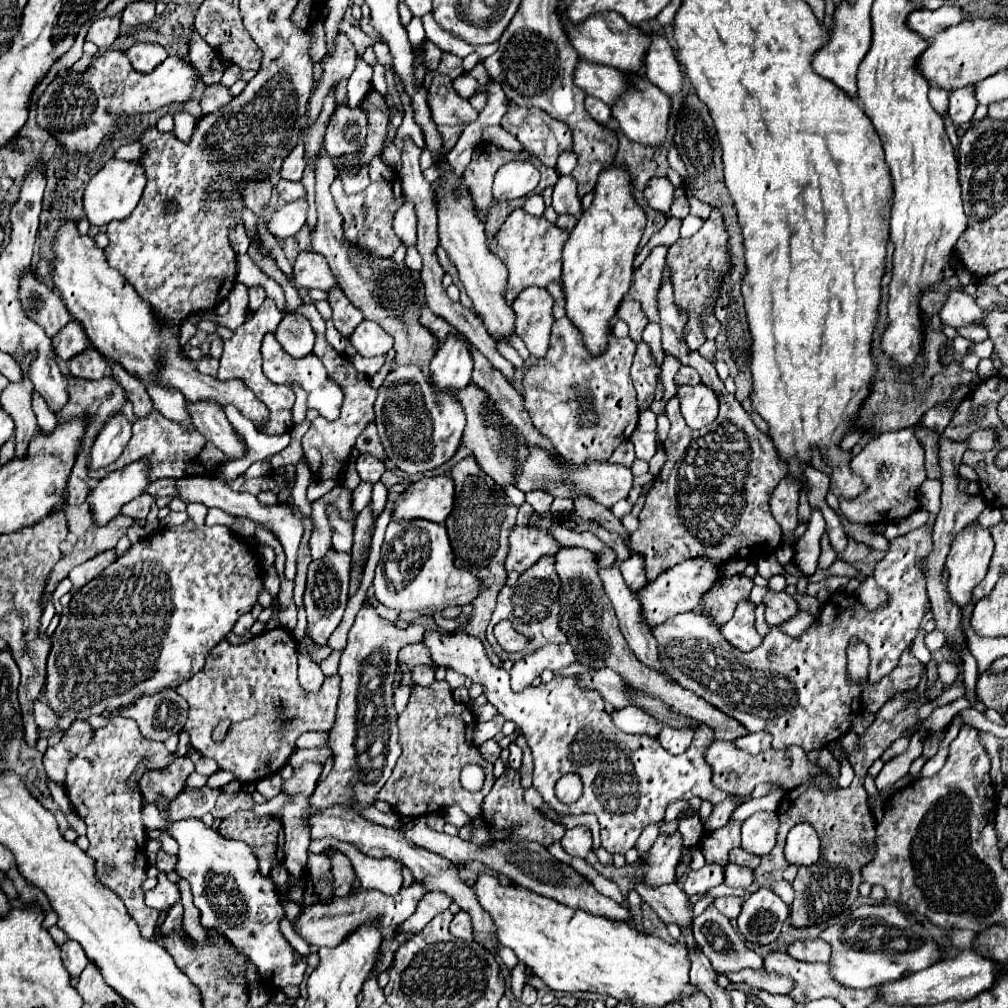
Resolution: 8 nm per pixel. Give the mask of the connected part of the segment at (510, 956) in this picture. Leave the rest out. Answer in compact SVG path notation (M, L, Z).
M499 945L498 956L501 958L501 961L507 966L510 971L512 971L512 969L518 963L518 959L515 953L508 947Z

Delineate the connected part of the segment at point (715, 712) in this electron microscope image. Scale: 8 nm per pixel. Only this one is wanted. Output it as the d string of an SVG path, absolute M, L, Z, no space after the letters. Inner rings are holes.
M562 547L556 553L556 571L562 581L562 591L560 591L560 601L564 601L562 629L566 631L570 645L574 645L580 663L590 667L616 669L628 681L630 687L660 699L664 705L668 705L680 715L686 715L700 723L710 725L718 733L718 739L732 741L748 733L748 729L744 729L744 725L740 725L736 719L720 713L720 709L716 709L708 701L696 697L694 693L688 693L686 689L670 681L666 675L646 667L644 663L636 659L636 655L632 653L632 649L628 649L628 643L624 641L624 635L618 629L616 613L612 613L612 603L608 601L608 597L604 597L604 589L600 589L600 577L596 573L594 553L580 547Z

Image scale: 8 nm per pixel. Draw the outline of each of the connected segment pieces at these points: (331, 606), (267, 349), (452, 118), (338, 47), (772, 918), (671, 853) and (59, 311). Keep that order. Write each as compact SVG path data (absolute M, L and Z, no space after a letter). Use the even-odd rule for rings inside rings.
M330 549L322 559L312 561L308 567L308 583L306 583L306 593L304 593L308 633L320 645L328 641L332 631L342 621L342 613L348 603L348 579L350 579L350 553Z
M268 333L264 337L264 343L262 343L262 357L264 357L264 375L272 383L288 385L288 387L298 385L308 395L308 407L316 409L328 421L334 421L338 417L340 405L342 405L342 391L340 391L340 387L334 381L328 379L322 361L314 353L308 353L306 357L300 357L300 359L290 357L288 353L284 353L284 349L280 349L280 343L274 339L274 335Z
M436 74L428 90L428 105L432 109L432 119L436 125L460 125L472 123L478 113L462 99L454 87L452 79Z
M338 33L334 39L332 51L328 51L328 55L318 63L322 69L322 75L316 79L316 87L310 97L310 113L304 127L310 127L316 123L322 111L324 99L340 81L350 79L354 71L354 63L356 63L356 49L352 41L344 33Z
M760 887L742 903L738 931L744 935L748 943L766 945L778 937L786 917L786 903L782 903L782 899L774 891Z
M678 829L670 835L660 833L656 843L652 845L648 857L644 857L646 883L654 885L654 887L672 883L674 881L674 867L682 857L682 849L684 849L684 839Z
M28 267L20 277L20 291L18 291L20 303L24 313L40 325L48 337L54 337L72 317L64 303L60 301L60 295L52 291L48 285L44 285Z

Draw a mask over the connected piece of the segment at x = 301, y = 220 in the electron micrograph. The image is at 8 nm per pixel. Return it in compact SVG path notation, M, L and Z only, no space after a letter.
M300 197L298 201L286 203L286 207L278 209L268 221L268 229L274 237L280 237L280 239L292 237L306 223L306 215L308 215L308 201L306 197Z

